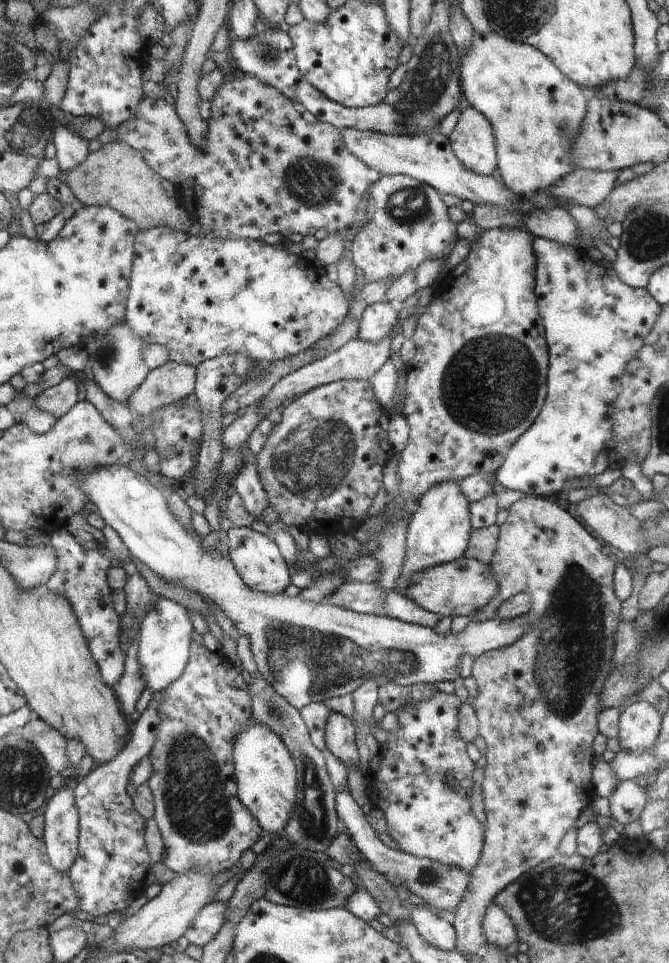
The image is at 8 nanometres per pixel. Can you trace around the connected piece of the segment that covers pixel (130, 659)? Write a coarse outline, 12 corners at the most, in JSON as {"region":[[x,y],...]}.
{"region":[[140,633],[133,636],[126,674],[115,685],[127,716],[148,688],[140,664]]}

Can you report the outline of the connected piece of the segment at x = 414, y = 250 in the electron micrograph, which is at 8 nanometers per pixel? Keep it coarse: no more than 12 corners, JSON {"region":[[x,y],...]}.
{"region":[[404,175],[372,181],[347,250],[368,283],[448,258],[442,196]]}

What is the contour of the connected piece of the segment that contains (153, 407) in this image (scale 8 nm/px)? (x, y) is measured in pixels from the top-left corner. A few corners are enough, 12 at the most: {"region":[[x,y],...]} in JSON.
{"region":[[170,361],[130,398],[136,415],[195,396],[197,367]]}

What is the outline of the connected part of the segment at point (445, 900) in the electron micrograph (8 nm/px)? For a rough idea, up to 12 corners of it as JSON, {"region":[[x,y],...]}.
{"region":[[348,789],[335,810],[365,861],[399,891],[456,912],[471,873],[382,843]]}

